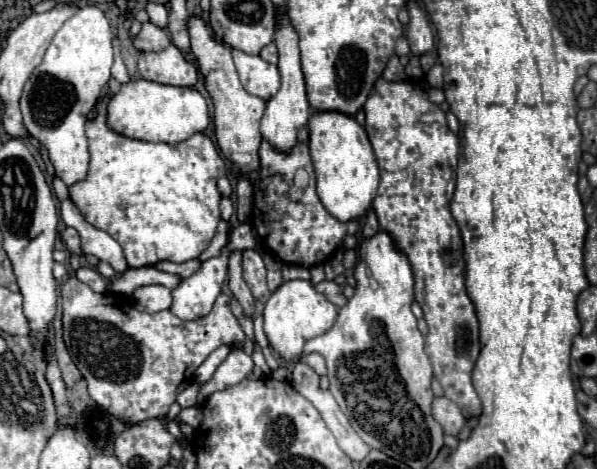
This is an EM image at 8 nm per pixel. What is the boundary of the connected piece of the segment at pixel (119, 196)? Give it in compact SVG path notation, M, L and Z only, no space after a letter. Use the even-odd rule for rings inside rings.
M105 97L99 105L99 117L85 125L91 161L87 177L69 187L71 201L85 221L107 231L121 245L129 267L197 259L213 239L221 219L217 181L227 171L225 161L203 133L169 145L127 139L111 131L105 119L107 101Z

